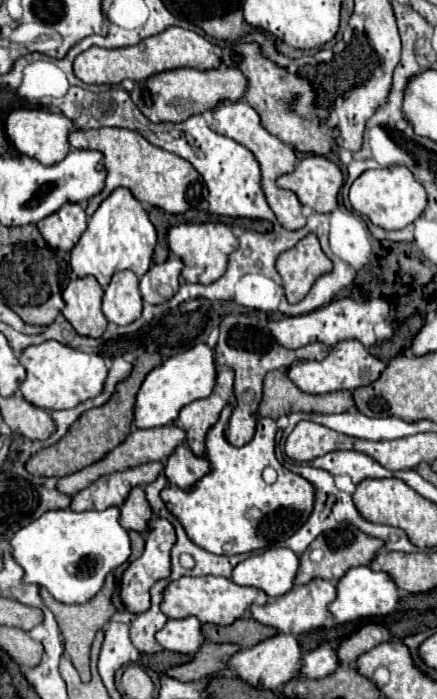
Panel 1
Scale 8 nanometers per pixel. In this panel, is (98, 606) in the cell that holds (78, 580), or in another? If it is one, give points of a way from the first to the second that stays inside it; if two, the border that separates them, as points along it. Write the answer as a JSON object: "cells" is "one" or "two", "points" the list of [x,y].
{"cells":"two","points":[[44,588],[62,604],[84,604],[84,602],[89,602],[100,592],[104,587],[106,576],[113,573]]}

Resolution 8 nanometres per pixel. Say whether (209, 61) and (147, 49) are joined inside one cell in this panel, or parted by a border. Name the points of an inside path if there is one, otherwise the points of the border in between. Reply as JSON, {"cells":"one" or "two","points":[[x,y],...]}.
{"cells":"one","points":[[179,50]]}

